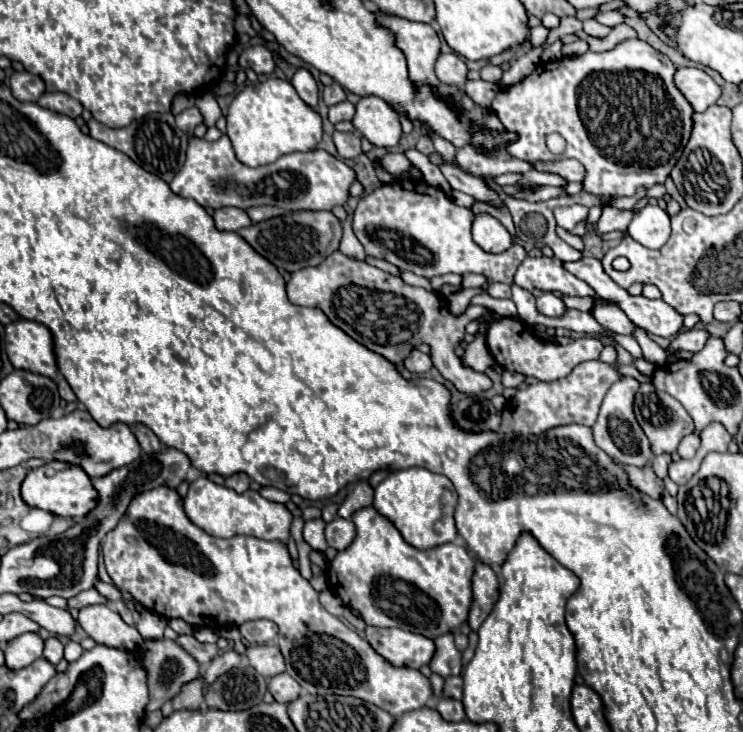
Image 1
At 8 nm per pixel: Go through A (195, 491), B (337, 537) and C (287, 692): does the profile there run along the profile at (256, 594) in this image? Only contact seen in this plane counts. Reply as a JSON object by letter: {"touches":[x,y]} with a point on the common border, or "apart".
{"A":{"touches":[230,536]},"B":"apart","C":{"touches":[295,680]}}

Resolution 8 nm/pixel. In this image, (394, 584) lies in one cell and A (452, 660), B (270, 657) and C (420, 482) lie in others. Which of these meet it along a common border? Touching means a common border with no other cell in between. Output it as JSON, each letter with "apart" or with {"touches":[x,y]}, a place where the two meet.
{"A":{"touches":[444,635]},"B":"apart","C":{"touches":[403,537]}}

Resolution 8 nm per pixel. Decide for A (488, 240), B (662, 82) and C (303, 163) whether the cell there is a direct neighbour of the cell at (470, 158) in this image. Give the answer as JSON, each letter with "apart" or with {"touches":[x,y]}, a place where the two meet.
{"A":"apart","B":{"touches":[518,158]},"C":"apart"}

